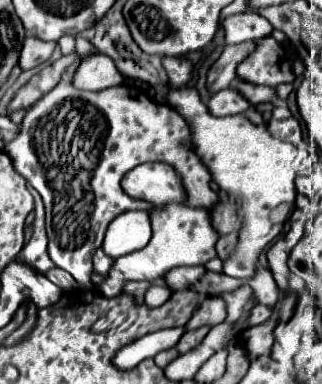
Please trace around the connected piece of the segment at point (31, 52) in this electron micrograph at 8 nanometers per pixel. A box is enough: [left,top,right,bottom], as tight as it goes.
[19,37,55,71]

